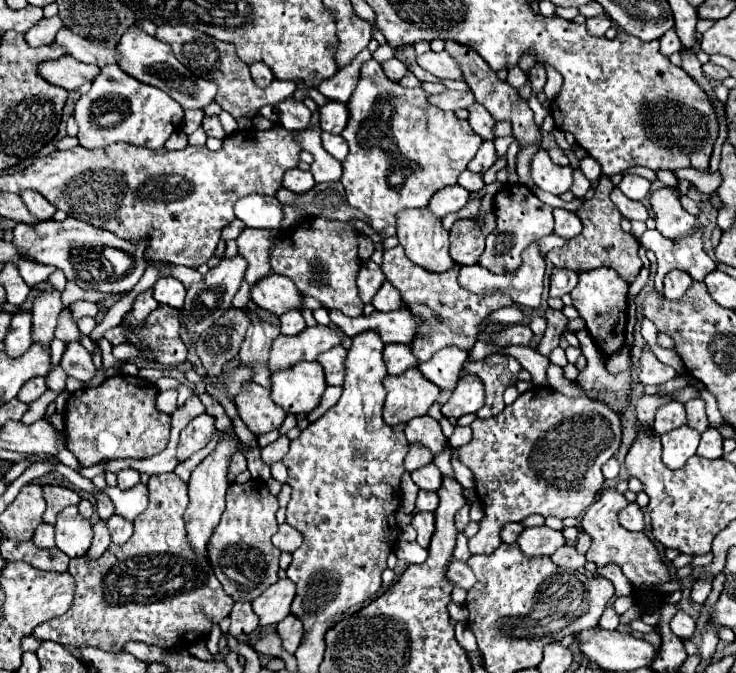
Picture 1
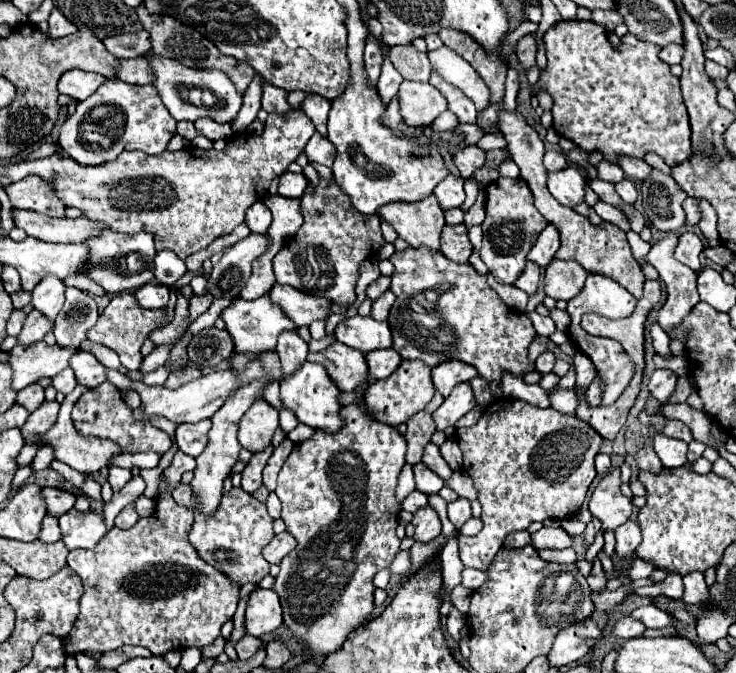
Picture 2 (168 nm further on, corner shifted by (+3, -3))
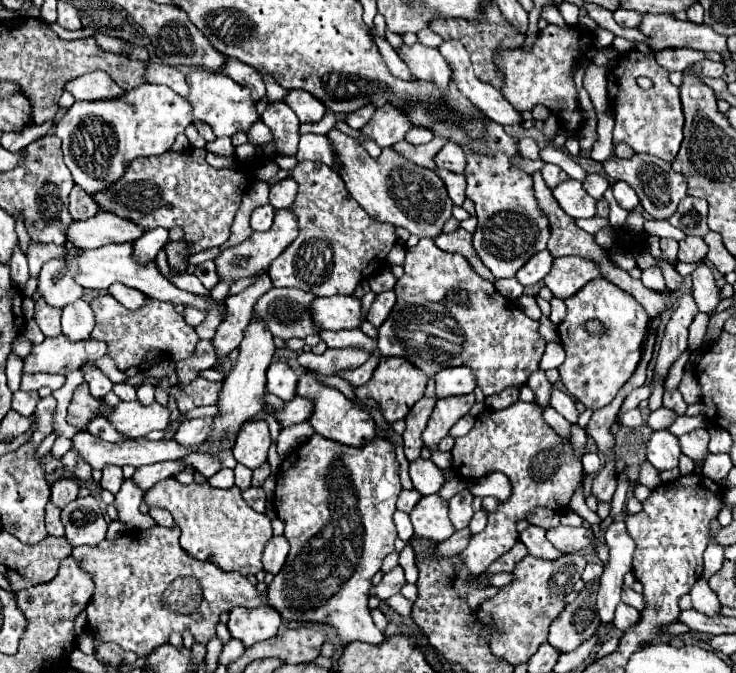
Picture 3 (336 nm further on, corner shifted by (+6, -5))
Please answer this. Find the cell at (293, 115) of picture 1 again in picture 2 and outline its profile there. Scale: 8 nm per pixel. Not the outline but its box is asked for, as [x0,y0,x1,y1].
[261,80,293,114]

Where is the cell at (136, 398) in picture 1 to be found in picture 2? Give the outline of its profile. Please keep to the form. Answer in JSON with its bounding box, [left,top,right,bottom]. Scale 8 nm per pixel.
[73,382,171,454]

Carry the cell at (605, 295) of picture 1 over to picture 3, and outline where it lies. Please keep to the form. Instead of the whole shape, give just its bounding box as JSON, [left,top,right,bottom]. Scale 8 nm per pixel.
[558,278,650,408]

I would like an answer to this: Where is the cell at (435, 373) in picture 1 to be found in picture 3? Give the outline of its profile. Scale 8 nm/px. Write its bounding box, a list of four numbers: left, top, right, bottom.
[434,366,476,398]

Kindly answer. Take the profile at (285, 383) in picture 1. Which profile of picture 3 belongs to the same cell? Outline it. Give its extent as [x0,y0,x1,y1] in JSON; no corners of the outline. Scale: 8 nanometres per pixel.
[296,370,376,446]

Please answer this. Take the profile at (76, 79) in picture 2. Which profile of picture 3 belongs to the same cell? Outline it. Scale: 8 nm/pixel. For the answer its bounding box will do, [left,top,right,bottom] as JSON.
[64,72,124,100]

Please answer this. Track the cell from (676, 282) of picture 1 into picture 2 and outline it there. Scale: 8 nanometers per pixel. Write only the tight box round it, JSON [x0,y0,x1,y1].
[645,234,699,332]

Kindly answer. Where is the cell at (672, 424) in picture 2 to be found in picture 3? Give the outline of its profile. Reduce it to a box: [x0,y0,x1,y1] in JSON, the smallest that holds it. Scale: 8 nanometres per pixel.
[680,428,708,460]

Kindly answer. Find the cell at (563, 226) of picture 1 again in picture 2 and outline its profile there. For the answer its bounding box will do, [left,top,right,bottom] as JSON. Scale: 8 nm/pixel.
[527,224,559,268]

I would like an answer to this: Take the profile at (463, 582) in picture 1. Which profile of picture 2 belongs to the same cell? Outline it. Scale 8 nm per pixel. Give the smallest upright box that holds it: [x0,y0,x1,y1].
[461,568,487,590]

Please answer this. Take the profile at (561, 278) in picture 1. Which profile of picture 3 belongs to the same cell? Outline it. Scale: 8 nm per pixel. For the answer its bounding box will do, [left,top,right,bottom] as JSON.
[544,256,600,300]

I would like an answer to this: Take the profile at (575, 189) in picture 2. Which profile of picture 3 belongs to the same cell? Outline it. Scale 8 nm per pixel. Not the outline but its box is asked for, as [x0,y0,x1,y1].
[552,178,596,218]

